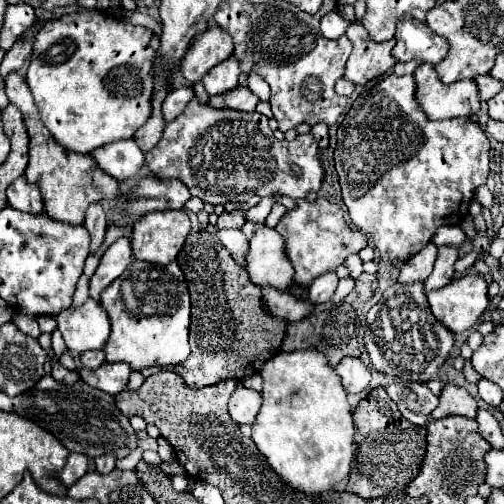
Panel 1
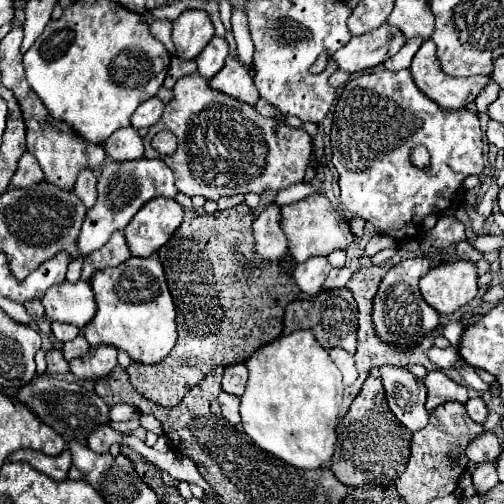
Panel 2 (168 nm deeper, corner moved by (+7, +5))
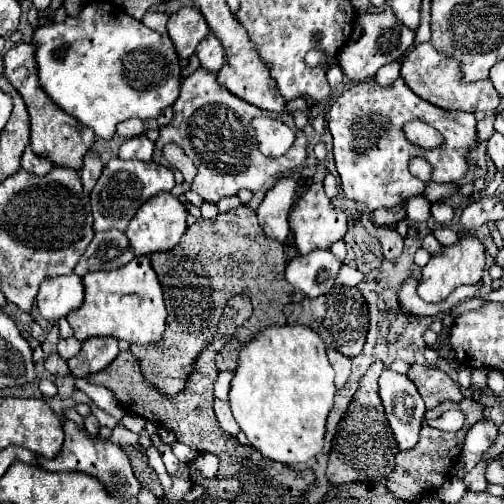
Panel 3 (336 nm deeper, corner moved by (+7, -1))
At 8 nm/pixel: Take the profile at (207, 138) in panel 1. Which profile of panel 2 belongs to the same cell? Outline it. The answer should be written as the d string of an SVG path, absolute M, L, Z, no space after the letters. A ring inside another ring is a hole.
M198 72L182 76L176 82L174 98L166 104L160 122L150 126L148 134L144 136L144 146L146 146L146 158L160 158L174 170L176 188L182 194L188 196L198 194L204 196L206 200L218 200L222 196L248 194L248 192L264 194L268 190L282 190L292 184L298 184L304 180L304 172L312 152L310 136L302 128L292 128L276 118L264 118L262 114L256 112L254 106L210 88L210 84ZM160 130L170 130L176 134L178 138L176 154L162 156L150 146L154 134L158 134Z

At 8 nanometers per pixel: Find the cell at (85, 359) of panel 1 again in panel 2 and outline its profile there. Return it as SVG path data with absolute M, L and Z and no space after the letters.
M78 334L74 340L64 342L64 346L62 346L62 354L64 354L64 358L70 362L72 358L80 358L80 356L84 356L84 354L88 352L88 348L90 348L90 344L84 340L82 334Z

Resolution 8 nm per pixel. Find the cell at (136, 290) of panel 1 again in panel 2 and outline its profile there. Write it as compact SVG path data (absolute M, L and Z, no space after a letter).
M158 254L148 258L132 256L116 268L98 270L90 278L90 284L98 306L96 316L82 328L82 336L90 346L116 346L142 364L156 364L168 356L176 344L176 310Z

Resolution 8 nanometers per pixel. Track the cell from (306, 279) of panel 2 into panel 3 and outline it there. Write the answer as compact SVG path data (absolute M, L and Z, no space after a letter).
M314 250L308 256L294 258L286 266L286 280L308 298L318 298L334 286L338 270L340 262L330 250Z

